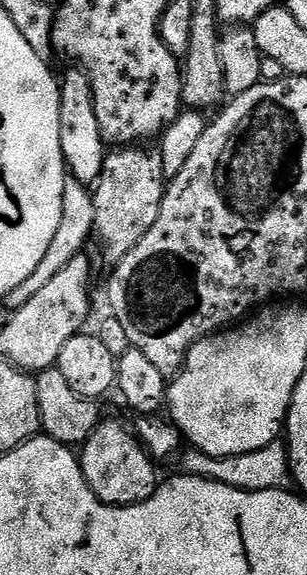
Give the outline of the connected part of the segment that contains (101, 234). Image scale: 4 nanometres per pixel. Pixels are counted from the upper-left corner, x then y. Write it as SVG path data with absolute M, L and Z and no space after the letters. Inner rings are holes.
M141 145L110 150L103 161L103 173L97 178L92 192L95 209L92 234L101 242L113 265L120 263L123 256L143 241L143 233L155 225L155 217L159 217L163 205L167 180L161 153L157 149L145 150L149 149Z

